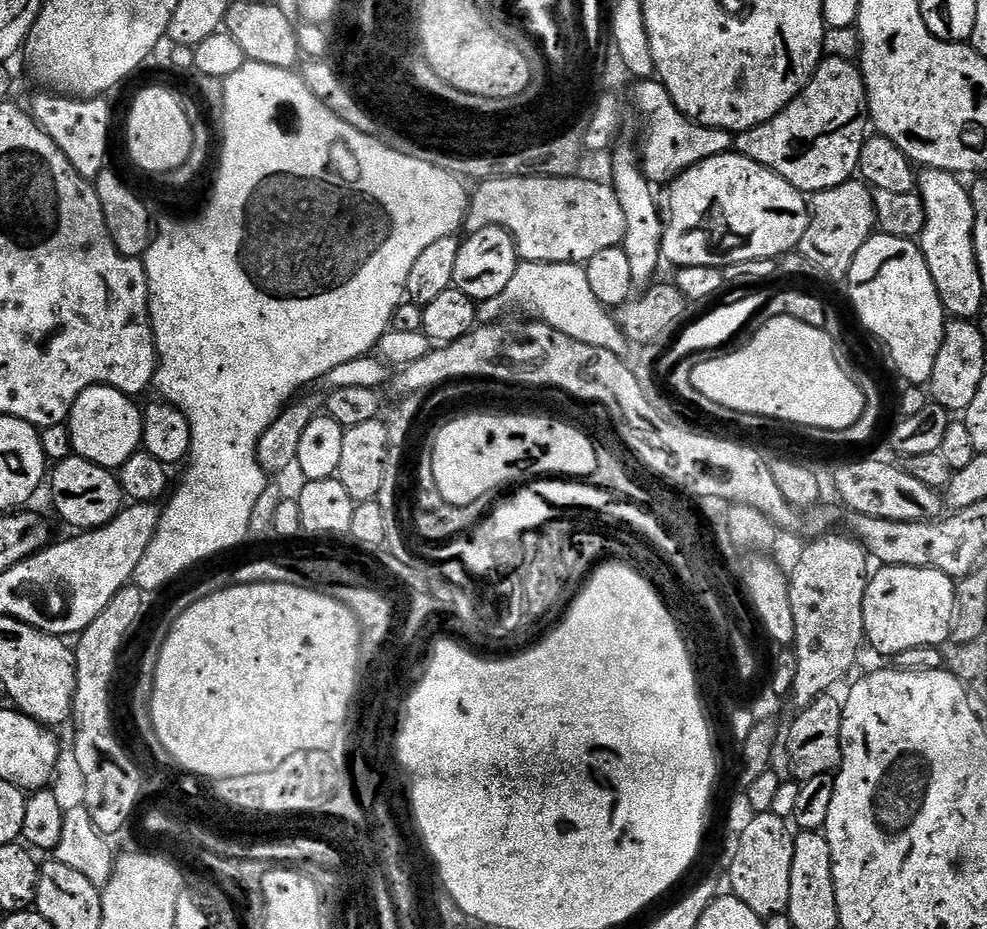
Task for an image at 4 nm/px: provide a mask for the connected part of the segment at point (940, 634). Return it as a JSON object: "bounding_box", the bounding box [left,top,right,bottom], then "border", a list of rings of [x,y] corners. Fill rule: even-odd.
{"bounding_box":[862,566,957,658],"border":[[[887,566],[877,567],[877,572],[873,571],[868,576],[868,585],[864,591],[864,601],[862,602],[862,622],[864,623],[864,639],[868,644],[872,643],[872,648],[876,652],[888,658],[894,658],[898,654],[902,654],[902,650],[910,650],[914,646],[934,646],[940,648],[949,643],[952,635],[952,625],[956,623],[956,585],[957,581],[951,576],[942,574],[942,570],[934,570],[933,568],[919,568],[918,566]]]}

